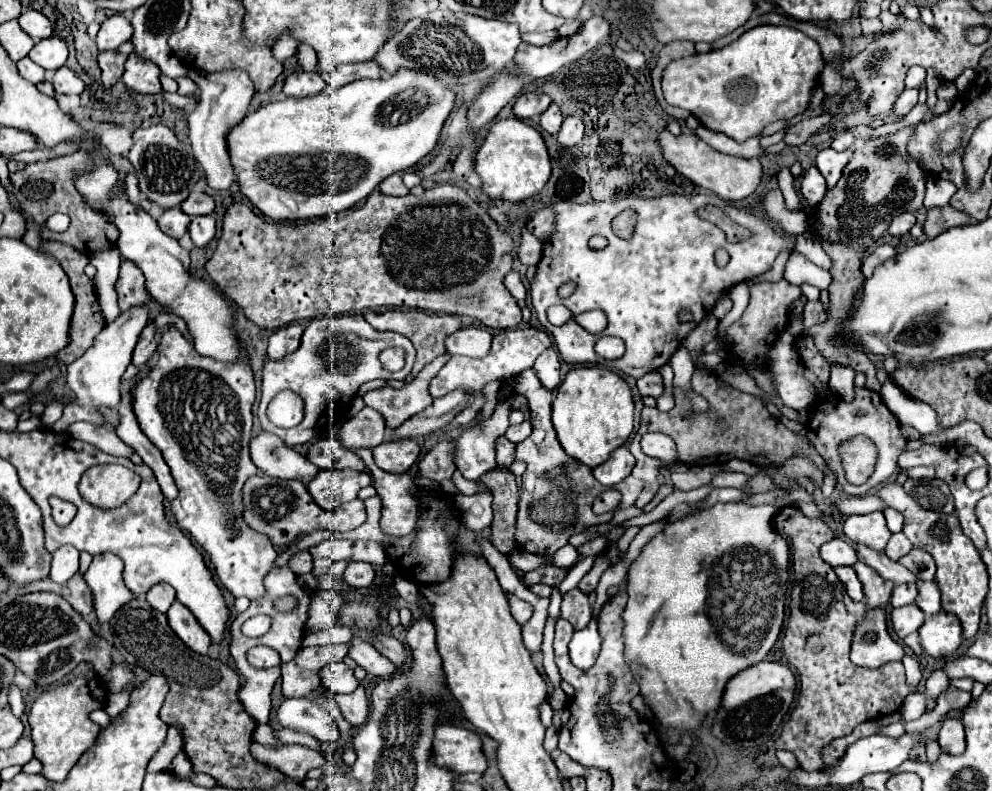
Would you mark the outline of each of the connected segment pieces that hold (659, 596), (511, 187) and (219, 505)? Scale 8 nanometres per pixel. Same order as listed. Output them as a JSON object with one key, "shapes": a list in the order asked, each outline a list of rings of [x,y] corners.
{"shapes":[[[[718,502],[710,508],[704,508],[700,512],[692,512],[686,518],[680,518],[676,522],[666,522],[664,530],[654,534],[646,546],[642,548],[640,556],[632,562],[628,570],[628,582],[626,582],[626,594],[628,594],[628,604],[624,608],[622,620],[624,620],[624,630],[622,630],[622,640],[624,640],[624,658],[628,666],[632,666],[638,684],[640,684],[640,696],[646,700],[646,704],[652,708],[660,728],[664,728],[664,744],[680,744],[684,736],[692,736],[704,722],[704,718],[710,714],[710,710],[718,710],[722,704],[724,688],[732,676],[736,676],[740,670],[746,670],[750,664],[758,664],[766,658],[766,654],[772,650],[776,644],[782,624],[784,624],[784,604],[786,604],[786,582],[790,578],[788,566],[790,566],[790,548],[786,538],[782,538],[774,528],[772,528],[772,518],[778,512],[776,506],[770,504],[760,504],[760,506],[748,506],[748,504],[736,504],[736,502]]],[[[518,118],[496,120],[476,154],[476,172],[482,178],[484,194],[488,194],[492,200],[502,198],[506,202],[522,202],[538,194],[548,182],[550,156],[540,132],[536,132],[532,126]]],[[[168,328],[162,336],[158,354],[160,358],[156,366],[152,366],[150,374],[138,382],[132,394],[140,428],[162,452],[178,486],[178,498],[170,502],[170,512],[174,514],[178,528],[190,534],[196,544],[206,550],[222,586],[236,598],[246,596],[254,600],[264,594],[262,580],[274,568],[272,562],[278,552],[274,550],[270,538],[264,534],[254,534],[254,530],[250,530],[242,518],[244,482],[250,476],[260,474],[260,470],[250,460],[248,450],[252,440],[252,404],[256,398],[248,350],[242,348],[236,362],[218,362],[214,358],[200,356],[176,328]]]]}

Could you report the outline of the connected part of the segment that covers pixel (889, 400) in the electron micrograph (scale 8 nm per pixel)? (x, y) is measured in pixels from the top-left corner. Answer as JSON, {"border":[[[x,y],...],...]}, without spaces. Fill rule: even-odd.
{"border":[[[890,376],[880,388],[880,396],[882,396],[882,402],[886,402],[886,406],[890,408],[890,412],[900,420],[900,424],[916,428],[922,436],[928,436],[940,430],[936,412],[928,404],[918,402],[916,398],[910,398],[902,388],[896,388]]]}

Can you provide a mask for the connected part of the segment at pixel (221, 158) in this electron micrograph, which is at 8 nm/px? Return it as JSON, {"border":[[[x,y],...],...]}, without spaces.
{"border":[[[190,70],[188,74],[200,88],[200,104],[190,112],[188,124],[190,124],[190,142],[194,148],[194,156],[200,162],[200,166],[206,172],[208,186],[212,190],[224,190],[230,188],[236,180],[230,156],[228,156],[228,142],[226,134],[230,128],[234,128],[246,114],[250,100],[254,98],[254,84],[242,70],[228,70],[228,72],[216,72],[206,74],[202,70]]]}

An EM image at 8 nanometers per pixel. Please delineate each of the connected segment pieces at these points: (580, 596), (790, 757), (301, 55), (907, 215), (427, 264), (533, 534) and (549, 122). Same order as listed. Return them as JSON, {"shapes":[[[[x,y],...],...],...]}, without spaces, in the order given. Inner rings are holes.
{"shapes":[[[[580,588],[568,590],[562,598],[562,618],[566,618],[574,630],[582,630],[588,626],[588,622],[592,620],[592,606],[588,600],[588,594],[580,592]]],[[[778,750],[776,752],[776,756],[780,762],[780,764],[788,770],[794,770],[799,766],[796,757],[790,751],[786,750]]],[[[300,44],[294,56],[296,56],[296,60],[298,60],[298,66],[300,66],[302,70],[306,70],[306,72],[312,72],[312,70],[316,70],[316,64],[318,64],[318,60],[316,60],[316,52],[314,52],[310,46],[306,46],[306,44]]],[[[904,212],[904,214],[898,214],[898,216],[890,222],[888,232],[890,232],[892,236],[902,236],[902,234],[908,234],[914,224],[916,224],[914,214],[912,214],[912,212]]],[[[440,184],[434,186],[430,190],[426,190],[422,196],[384,196],[380,190],[374,190],[366,202],[360,208],[352,208],[346,210],[342,214],[328,214],[326,218],[320,220],[308,220],[308,222],[268,222],[264,220],[262,214],[256,214],[252,208],[248,208],[242,202],[236,202],[228,208],[226,216],[224,216],[224,224],[222,224],[222,236],[218,240],[218,248],[214,252],[214,256],[206,262],[206,272],[210,274],[210,278],[216,282],[216,286],[230,298],[234,300],[244,314],[260,328],[282,328],[290,322],[296,320],[312,320],[318,316],[340,316],[340,314],[352,314],[352,312],[362,312],[366,308],[380,308],[380,306],[408,306],[408,308],[418,308],[418,310],[426,310],[426,312],[434,312],[434,314],[456,314],[456,316],[470,316],[474,320],[478,320],[480,324],[484,324],[486,328],[516,328],[522,322],[522,312],[516,304],[516,300],[510,296],[510,292],[504,288],[504,276],[512,270],[512,250],[514,250],[514,240],[512,236],[502,230],[486,212],[486,206],[478,204],[476,200],[472,200],[462,188],[452,186],[452,184]]],[[[526,370],[516,378],[514,386],[516,394],[524,396],[528,400],[530,408],[530,422],[534,426],[532,434],[516,444],[516,460],[526,462],[526,472],[522,474],[522,494],[518,502],[518,522],[516,522],[516,542],[522,550],[540,554],[546,560],[552,558],[552,552],[562,548],[568,538],[576,532],[586,530],[588,526],[610,522],[614,512],[596,516],[592,512],[594,498],[604,492],[606,488],[592,476],[592,470],[568,456],[554,432],[550,412],[552,412],[552,392],[546,390],[534,370]],[[544,472],[550,474],[550,480],[544,478]]],[[[550,104],[548,110],[546,110],[546,112],[542,114],[542,118],[540,118],[540,126],[542,126],[542,130],[546,130],[548,134],[556,136],[558,130],[560,130],[560,126],[562,126],[562,120],[564,120],[564,116],[562,116],[560,108],[558,108],[556,104]]]]}

